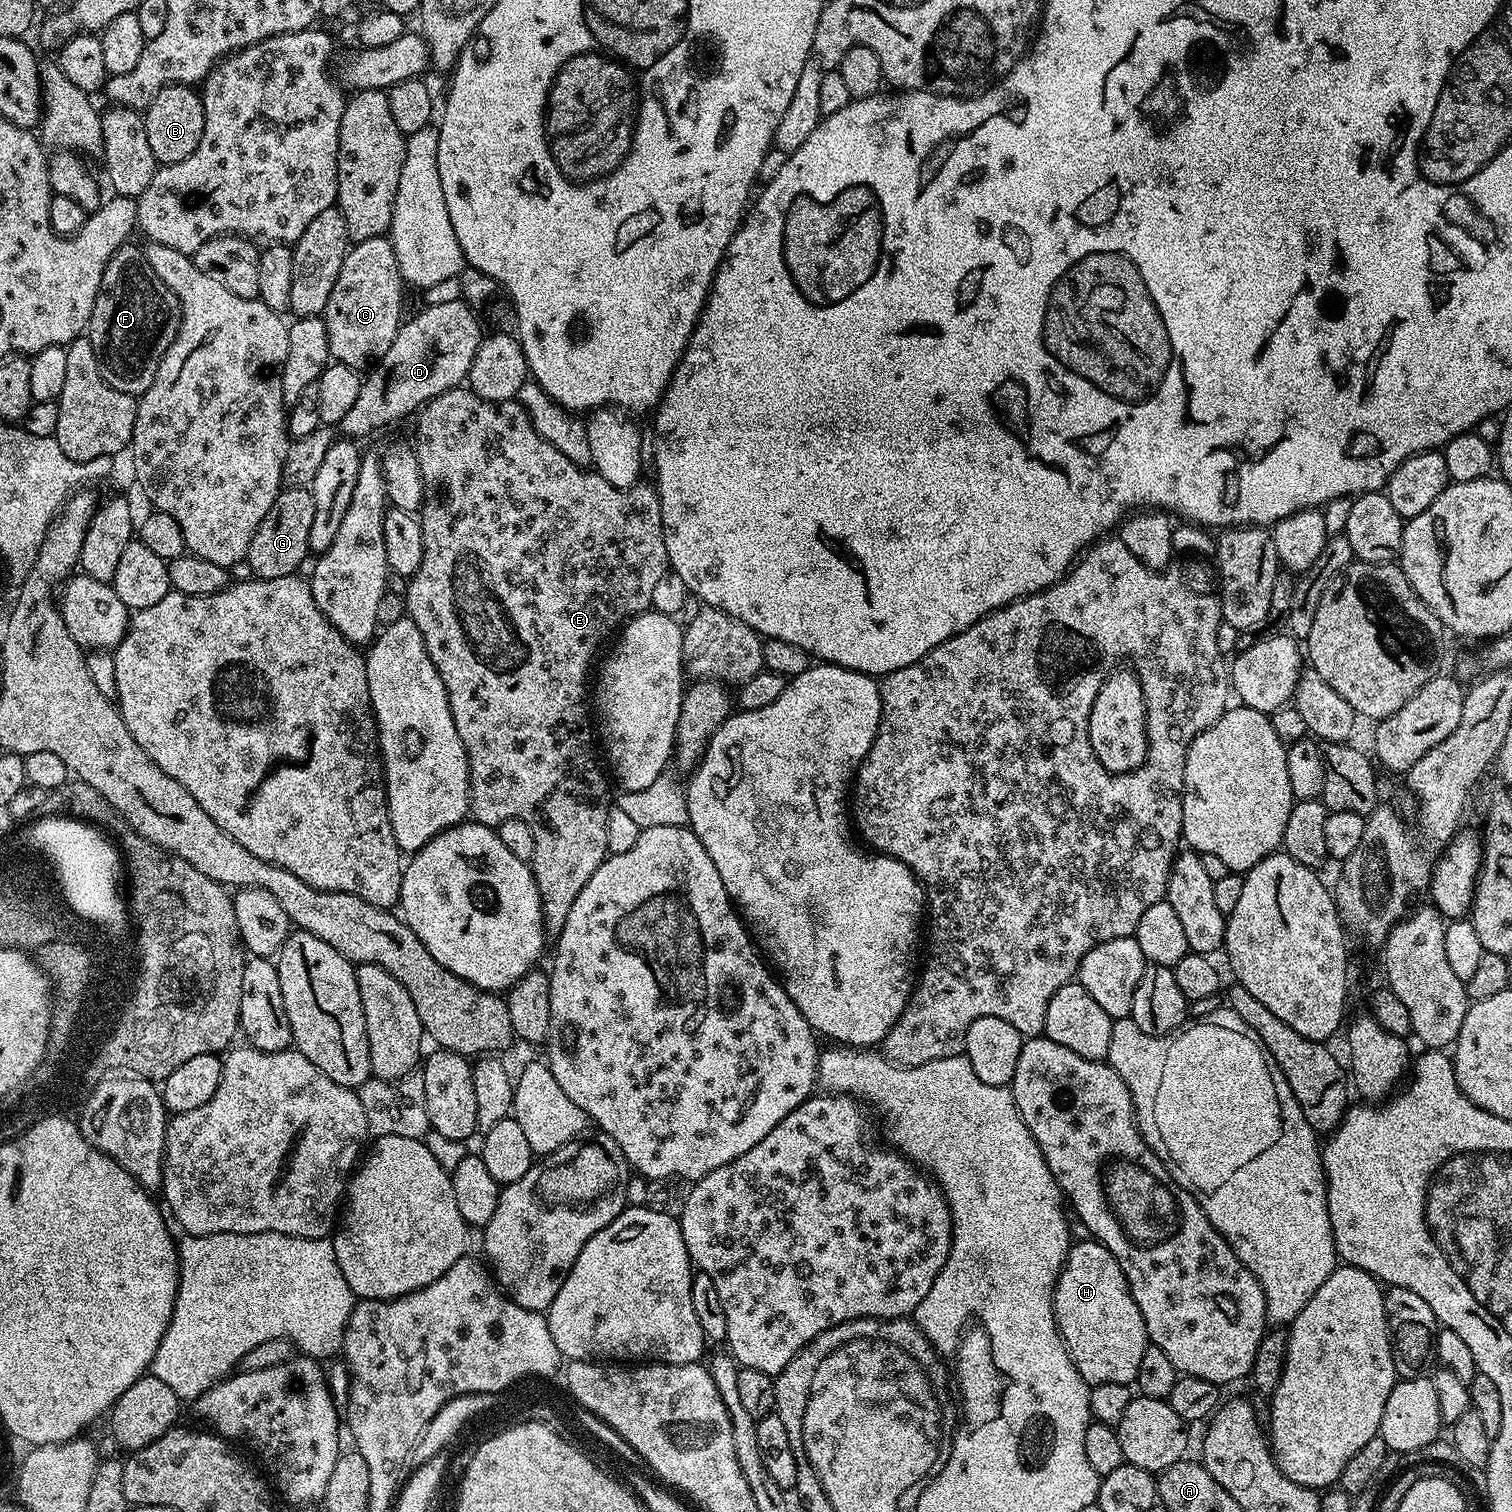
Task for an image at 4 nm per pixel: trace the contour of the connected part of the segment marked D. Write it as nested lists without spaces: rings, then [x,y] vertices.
[[[455,299],[434,304],[422,311],[416,320],[408,320],[401,325],[390,353],[390,358],[394,362],[388,378],[383,387],[368,383],[361,387],[358,402],[354,402],[351,413],[346,416],[342,425],[342,430],[345,430],[343,433],[347,437],[362,440],[362,437],[398,421],[413,411],[414,414],[434,397],[459,387],[467,379],[470,366],[473,365],[484,339],[484,333],[479,315],[463,299]]]

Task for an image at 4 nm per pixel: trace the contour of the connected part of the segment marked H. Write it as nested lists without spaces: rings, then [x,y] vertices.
[[[1084,1238],[1084,1241],[1073,1243],[1064,1260],[1064,1269],[1056,1280],[1056,1289],[1052,1295],[1052,1313],[1056,1319],[1056,1328],[1064,1340],[1066,1350],[1078,1370],[1078,1374],[1089,1384],[1105,1384],[1118,1382],[1131,1385],[1138,1374],[1138,1365],[1142,1362],[1142,1354],[1150,1346],[1146,1322],[1142,1318],[1142,1310],[1138,1310],[1138,1302],[1134,1302],[1128,1279],[1120,1268],[1120,1263],[1106,1250],[1106,1246],[1097,1240]]]

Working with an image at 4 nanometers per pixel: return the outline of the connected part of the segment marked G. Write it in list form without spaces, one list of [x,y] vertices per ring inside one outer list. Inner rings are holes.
[[[311,491],[286,492],[283,493],[274,514],[269,514],[264,519],[248,547],[246,564],[252,567],[251,575],[261,580],[273,580],[299,573],[300,563],[310,556],[308,539],[314,526],[316,503]]]

